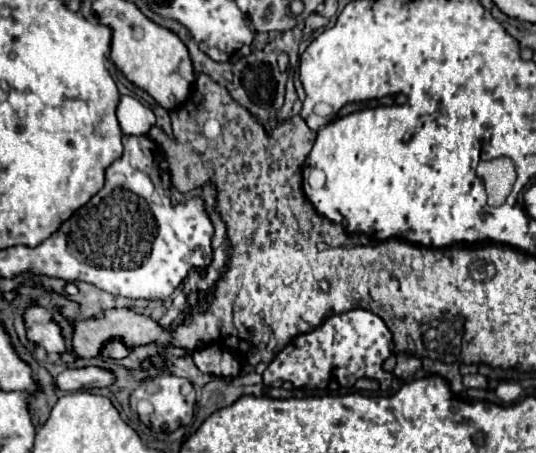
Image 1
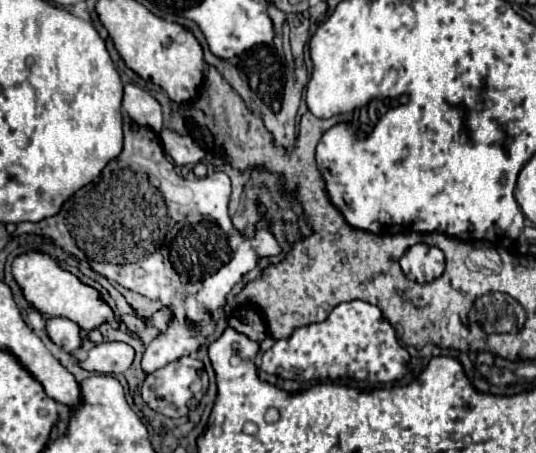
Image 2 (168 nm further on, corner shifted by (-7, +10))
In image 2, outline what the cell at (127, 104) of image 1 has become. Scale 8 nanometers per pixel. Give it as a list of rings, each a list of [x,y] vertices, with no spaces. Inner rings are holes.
[[[126,84],[124,86],[124,102],[122,108],[128,112],[128,116],[140,124],[140,126],[148,126],[154,132],[162,130],[162,110],[160,104],[142,88],[134,86],[134,84]]]

